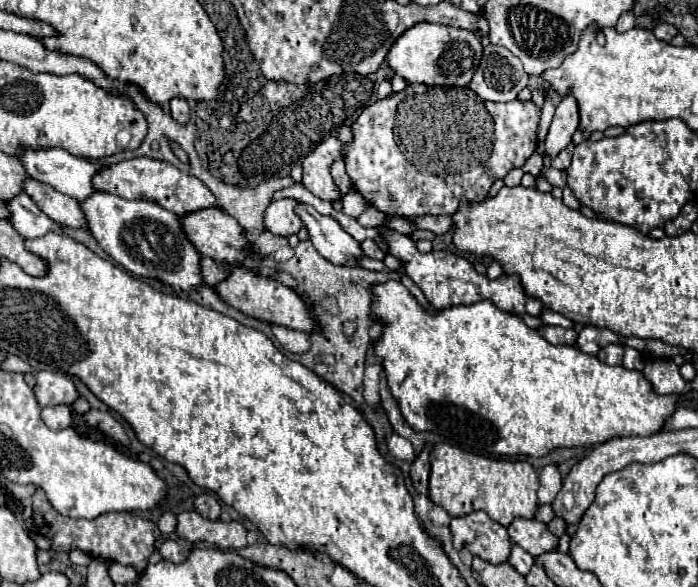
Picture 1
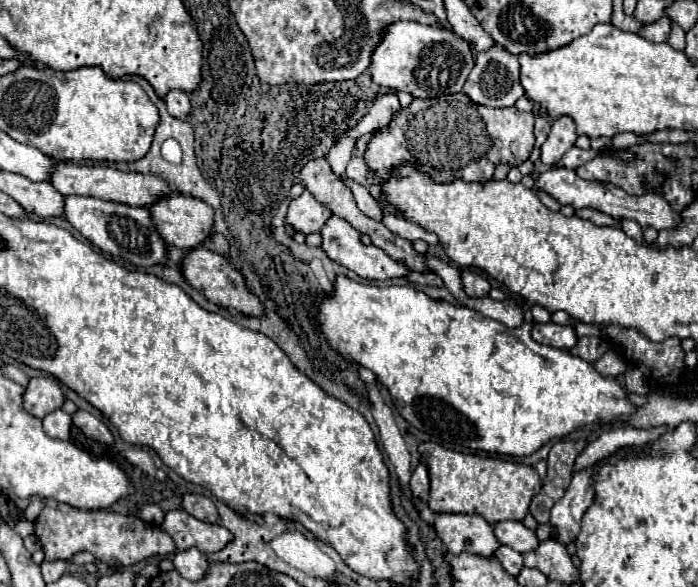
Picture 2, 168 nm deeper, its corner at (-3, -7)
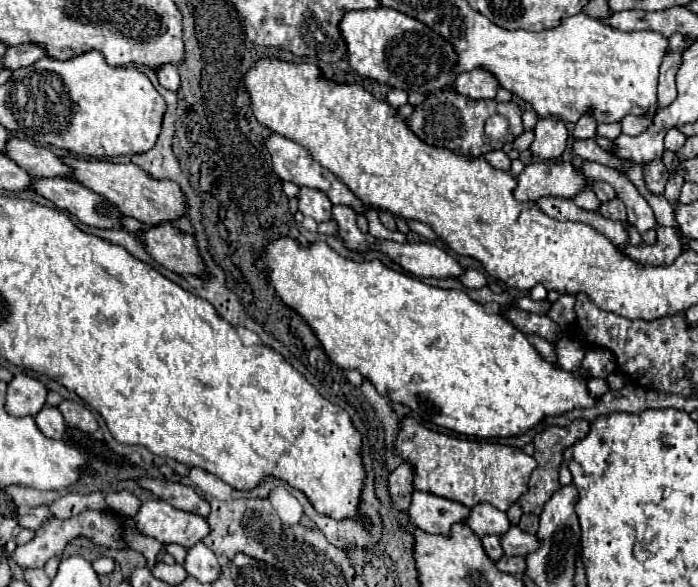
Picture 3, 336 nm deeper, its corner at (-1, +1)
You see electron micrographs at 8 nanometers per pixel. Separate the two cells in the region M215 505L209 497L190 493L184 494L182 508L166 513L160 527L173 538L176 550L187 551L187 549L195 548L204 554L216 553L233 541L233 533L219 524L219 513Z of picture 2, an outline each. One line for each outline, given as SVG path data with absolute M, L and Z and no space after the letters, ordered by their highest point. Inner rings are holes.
M195 493L184 494L182 498L183 510L205 523L219 523L219 513L215 505L211 498Z
M183 508L167 512L160 527L173 538L179 551L195 548L204 554L216 553L234 538L233 533L223 525L199 521Z

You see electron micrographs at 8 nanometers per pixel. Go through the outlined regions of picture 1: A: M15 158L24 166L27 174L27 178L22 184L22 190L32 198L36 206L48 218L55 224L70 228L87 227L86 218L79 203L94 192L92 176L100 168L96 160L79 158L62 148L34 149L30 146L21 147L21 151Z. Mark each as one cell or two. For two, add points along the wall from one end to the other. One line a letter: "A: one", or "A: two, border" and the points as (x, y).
A: two, border (27, 177), (33, 177), (48, 183), (62, 193), (73, 197), (78, 203)

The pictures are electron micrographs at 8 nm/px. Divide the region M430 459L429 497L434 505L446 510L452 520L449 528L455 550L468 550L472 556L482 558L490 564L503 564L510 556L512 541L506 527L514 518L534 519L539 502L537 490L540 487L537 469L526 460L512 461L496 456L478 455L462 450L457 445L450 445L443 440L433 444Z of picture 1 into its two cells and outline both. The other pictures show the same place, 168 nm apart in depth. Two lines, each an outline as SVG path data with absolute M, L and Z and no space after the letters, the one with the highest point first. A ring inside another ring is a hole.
M443 440L433 444L430 459L429 497L450 516L483 511L494 522L508 527L514 518L534 519L540 487L537 469L526 460L512 461L496 456L478 455Z
M474 511L464 516L452 517L449 524L452 533L452 544L455 550L468 550L472 556L482 558L490 564L503 564L510 556L512 541L508 537L506 527L494 522L483 511Z

